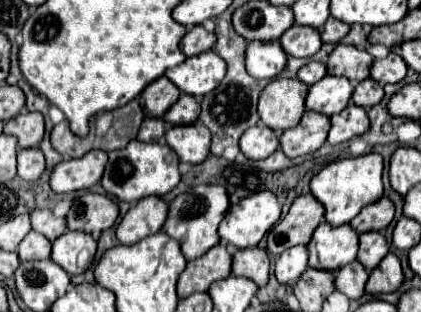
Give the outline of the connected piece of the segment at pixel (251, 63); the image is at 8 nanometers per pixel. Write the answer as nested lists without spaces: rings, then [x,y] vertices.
[[[252,41],[246,49],[246,69],[256,79],[274,79],[286,67],[286,51],[282,49],[280,41],[258,43]]]

